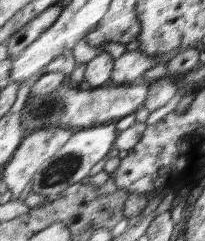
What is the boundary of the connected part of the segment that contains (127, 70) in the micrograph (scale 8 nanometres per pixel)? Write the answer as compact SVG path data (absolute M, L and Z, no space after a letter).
M138 50L126 51L114 61L111 84L123 85L141 81L146 70L156 66L156 63L162 63L164 59L166 59L166 54L164 56L146 56Z

